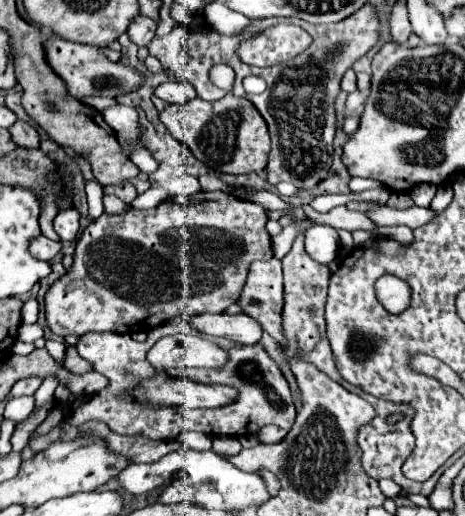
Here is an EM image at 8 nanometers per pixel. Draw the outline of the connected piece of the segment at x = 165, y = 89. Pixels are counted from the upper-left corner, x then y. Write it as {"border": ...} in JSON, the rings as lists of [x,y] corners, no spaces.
{"border":[[[173,80],[173,82],[163,82],[157,86],[157,96],[169,104],[183,104],[189,102],[193,96],[197,96],[195,88],[191,88],[187,82]]]}

